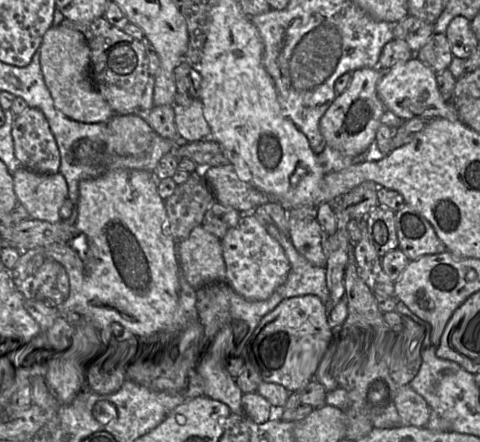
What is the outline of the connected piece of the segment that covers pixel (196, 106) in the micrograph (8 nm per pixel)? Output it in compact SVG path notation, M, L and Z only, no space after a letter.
M193 98L182 112L175 113L174 123L178 136L184 141L193 142L210 139L210 128L204 118L202 103Z

